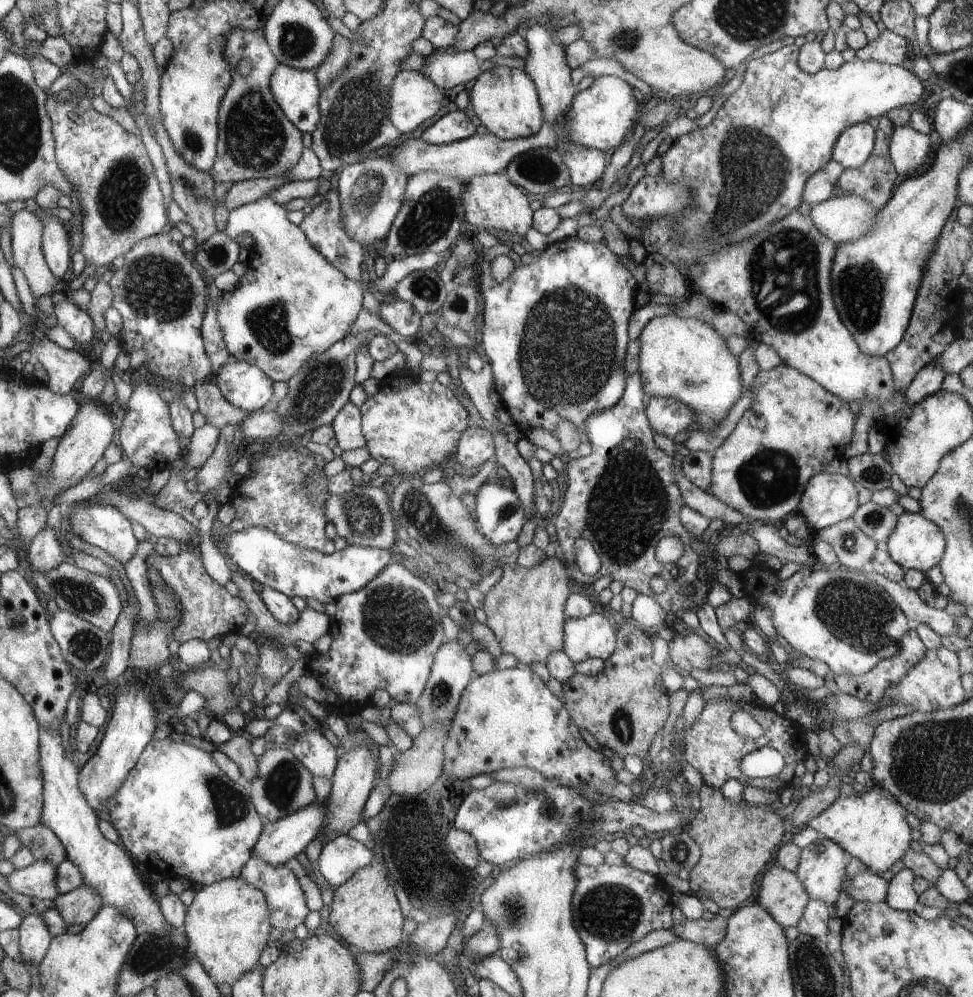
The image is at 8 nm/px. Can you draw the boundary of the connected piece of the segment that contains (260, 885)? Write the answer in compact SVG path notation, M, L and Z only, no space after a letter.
M254 854L247 864L243 866L240 878L244 878L248 884L256 886L258 890L262 890L268 896L268 906L272 910L272 928L278 930L294 930L296 926L300 926L306 916L310 914L310 910L306 905L306 895L298 883L298 878L290 868L284 866L272 866L260 858L256 858Z

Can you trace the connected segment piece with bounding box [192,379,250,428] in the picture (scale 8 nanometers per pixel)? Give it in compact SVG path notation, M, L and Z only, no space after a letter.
M212 379L200 382L192 389L198 402L198 411L206 418L206 424L214 428L224 428L225 426L235 426L242 422L250 413L242 412L235 406L232 406L218 386Z

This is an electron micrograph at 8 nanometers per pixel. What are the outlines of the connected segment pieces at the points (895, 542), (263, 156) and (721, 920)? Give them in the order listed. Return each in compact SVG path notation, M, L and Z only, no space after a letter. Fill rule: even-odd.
M905 511L898 516L896 528L890 538L883 545L887 549L890 558L897 562L904 571L920 570L925 574L934 566L938 566L943 560L947 548L946 535L931 519L924 518L922 513Z
M240 28L228 30L227 50L224 50L224 54L228 54L228 62L232 64L232 82L224 95L223 104L220 105L218 157L214 168L209 170L210 176L216 184L224 184L224 182L235 183L250 179L272 178L272 176L290 172L298 164L304 150L303 131L284 114L272 94L271 77L279 66L278 56L267 42L267 37L263 32L250 32L250 30L240 30ZM241 58L248 60L251 66L250 73L244 77L236 70Z
M719 914L711 920L684 920L680 924L674 924L672 932L678 934L678 938L700 943L708 948L716 948L720 941L724 940L727 933L727 919Z

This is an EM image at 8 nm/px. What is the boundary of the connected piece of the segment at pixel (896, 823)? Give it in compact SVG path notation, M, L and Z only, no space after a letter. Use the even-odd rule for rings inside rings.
M874 784L866 792L840 795L832 806L815 816L806 826L838 844L846 854L856 858L874 874L882 874L911 850L912 842L912 828L906 821L907 810L899 802L894 802L886 791Z

